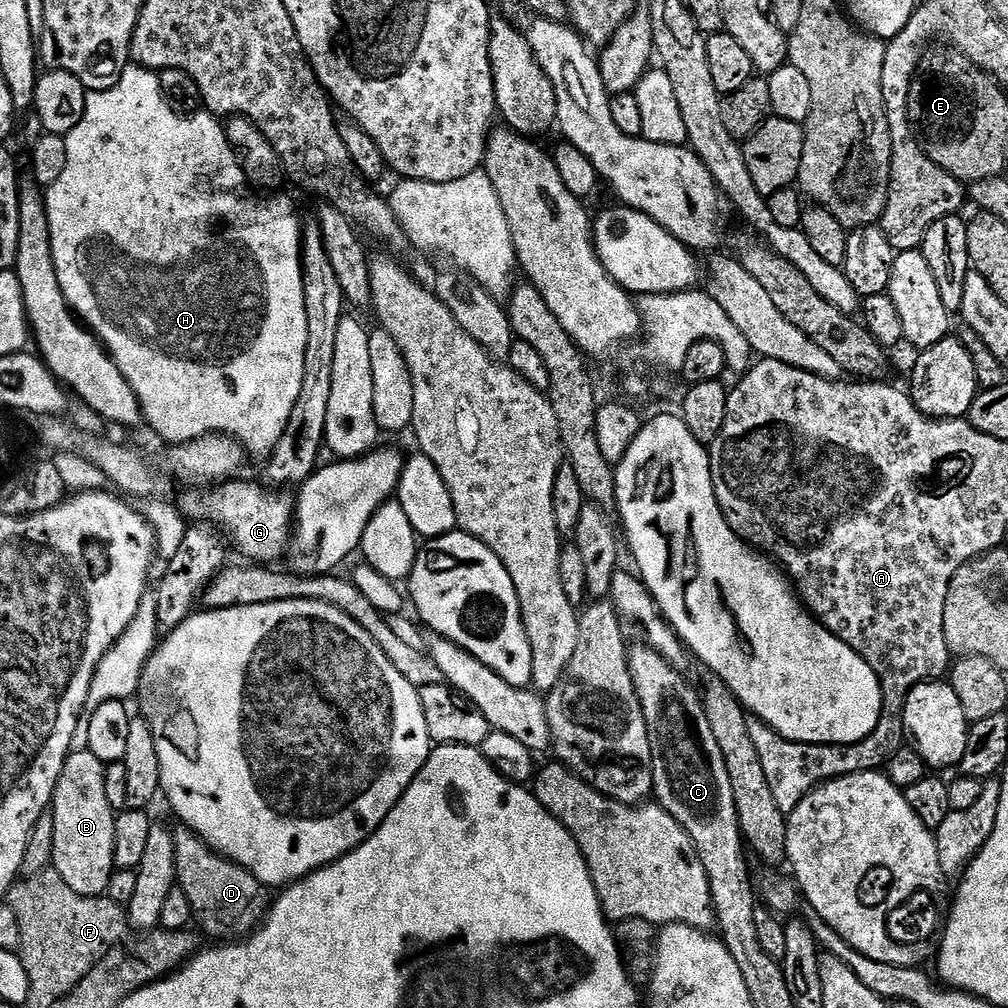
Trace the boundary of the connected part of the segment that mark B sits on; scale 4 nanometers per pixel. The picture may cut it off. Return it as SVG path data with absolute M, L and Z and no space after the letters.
M73 750L68 753L62 766L62 774L56 783L56 792L52 796L50 811L54 818L54 854L51 867L74 890L74 894L83 896L105 895L110 886L110 878L117 871L114 862L114 822L117 813L112 811L110 802L106 802L106 778L104 761L99 760L93 752Z

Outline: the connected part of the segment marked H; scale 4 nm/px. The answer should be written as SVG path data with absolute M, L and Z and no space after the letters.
M129 66L120 75L120 81L110 90L88 93L86 114L82 114L82 122L78 122L78 126L74 126L74 130L70 130L70 134L64 137L66 142L66 170L62 170L62 175L59 176L58 182L54 182L46 190L44 205L48 211L48 221L50 222L50 242L52 243L52 253L54 254L54 270L58 272L58 282L62 286L62 294L68 299L69 308L95 333L100 343L104 345L108 355L111 356L112 361L118 366L120 373L126 378L126 382L130 382L130 386L140 403L140 414L143 423L145 425L148 423L165 440L165 445L175 446L177 444L185 444L191 440L197 440L203 436L223 434L233 436L235 440L240 441L244 445L245 453L252 455L253 452L256 456L267 458L272 455L273 450L278 446L278 442L286 430L286 422L290 418L290 410L294 410L294 402L300 393L299 384L304 377L306 302L304 301L302 270L300 269L300 229L302 220L296 217L295 206L286 197L280 196L284 194L272 194L264 198L268 200L255 200L254 197L247 196L244 192L236 192L240 187L245 187L246 181L244 179L244 171L240 169L240 160L236 157L236 152L228 141L225 125L217 117L204 110L199 110L200 112L194 113L193 116L179 116L168 105L168 100L164 97L163 90L160 89L160 80L161 77L149 69Z

